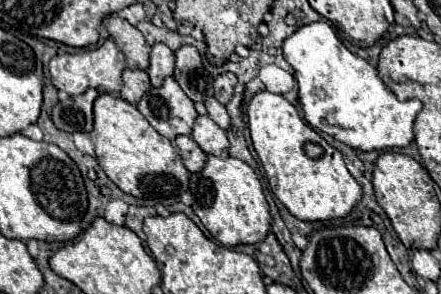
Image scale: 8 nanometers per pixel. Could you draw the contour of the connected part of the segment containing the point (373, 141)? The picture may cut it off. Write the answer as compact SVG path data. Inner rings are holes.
M315 21L299 27L291 37L283 41L283 57L295 69L295 79L299 85L299 103L307 123L313 129L319 129L357 151L373 151L373 149L381 151L389 147L407 147L413 141L413 121L415 121L415 115L421 111L421 101L415 97L407 101L399 101L395 93L387 89L379 79L377 67L369 65L359 55L351 53L337 39L329 23Z

